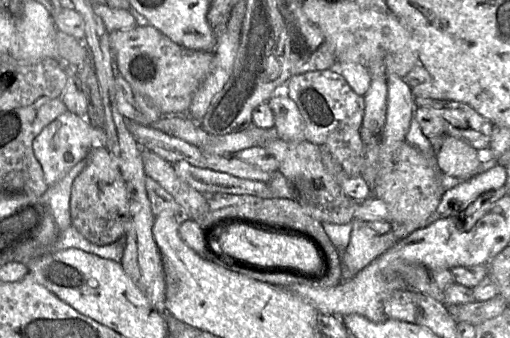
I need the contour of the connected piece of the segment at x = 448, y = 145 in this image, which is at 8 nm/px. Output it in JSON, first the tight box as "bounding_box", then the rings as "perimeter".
{"bounding_box":[436,136,483,180],"perimeter":[[[447,136],[436,151],[442,172],[462,180],[482,172],[483,156],[462,138]]]}

